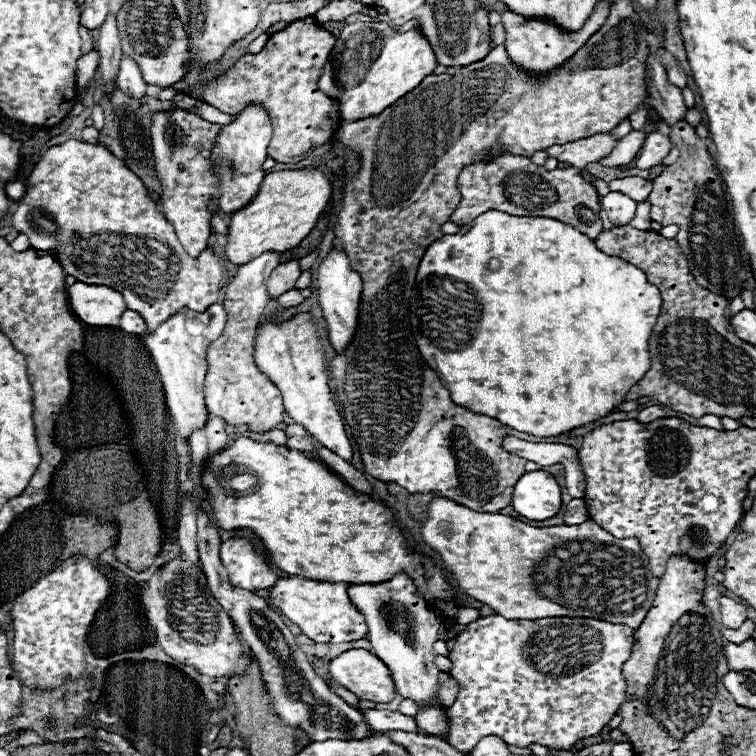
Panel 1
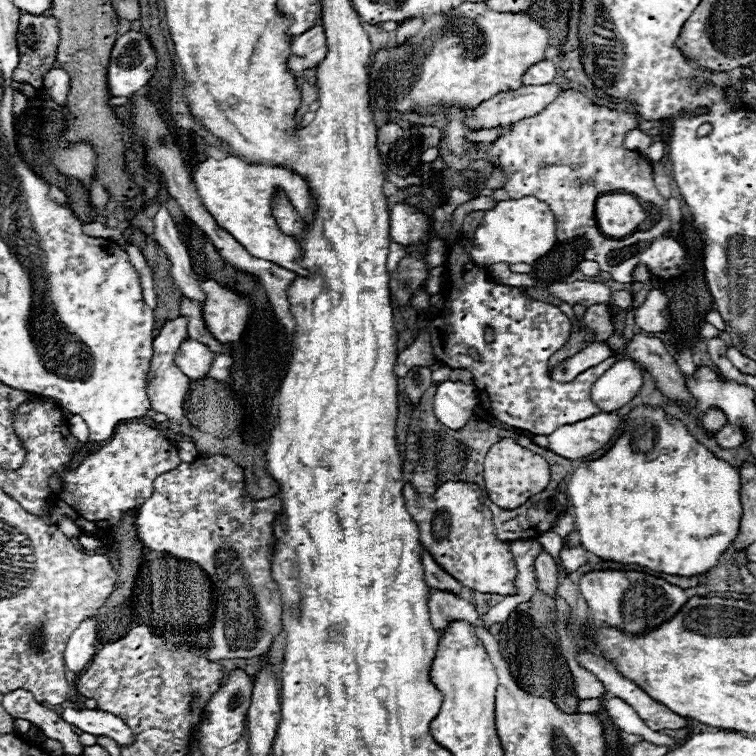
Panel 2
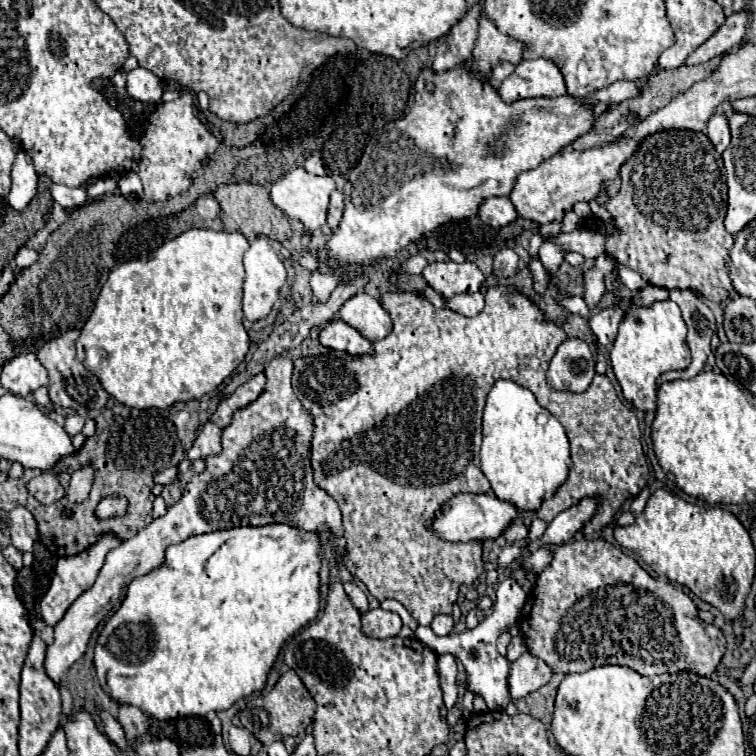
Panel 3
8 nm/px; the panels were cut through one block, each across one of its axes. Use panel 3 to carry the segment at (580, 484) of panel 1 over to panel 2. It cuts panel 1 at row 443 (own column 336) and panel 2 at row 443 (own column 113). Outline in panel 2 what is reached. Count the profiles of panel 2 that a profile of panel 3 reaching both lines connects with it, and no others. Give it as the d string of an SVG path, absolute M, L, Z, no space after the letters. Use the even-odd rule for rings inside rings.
M600 412L576 424L566 424L548 436L548 450L568 460L578 460L604 450L620 428L616 412Z

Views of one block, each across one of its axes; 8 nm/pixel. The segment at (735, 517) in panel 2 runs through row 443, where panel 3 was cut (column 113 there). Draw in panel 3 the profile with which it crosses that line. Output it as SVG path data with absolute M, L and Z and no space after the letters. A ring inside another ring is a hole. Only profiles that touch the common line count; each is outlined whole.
M264 524L264 526L238 526L228 530L216 530L208 534L190 536L180 544L174 544L166 550L166 564L150 572L148 576L136 578L126 592L122 606L106 622L104 630L98 636L94 650L96 676L104 692L120 704L138 706L144 714L158 720L172 720L182 716L204 716L210 710L228 710L236 700L264 690L268 672L272 670L280 648L288 638L302 630L308 622L318 616L320 610L320 566L322 566L322 540L318 532L306 532L290 524Z

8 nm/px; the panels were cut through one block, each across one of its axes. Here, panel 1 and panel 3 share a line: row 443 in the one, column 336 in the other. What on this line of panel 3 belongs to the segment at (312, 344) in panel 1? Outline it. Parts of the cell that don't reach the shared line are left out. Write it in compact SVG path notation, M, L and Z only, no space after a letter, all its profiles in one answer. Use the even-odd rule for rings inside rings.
M330 320L324 330L320 330L318 340L322 346L334 348L334 350L342 350L348 354L364 354L364 352L372 352L372 344L350 324L338 320Z

